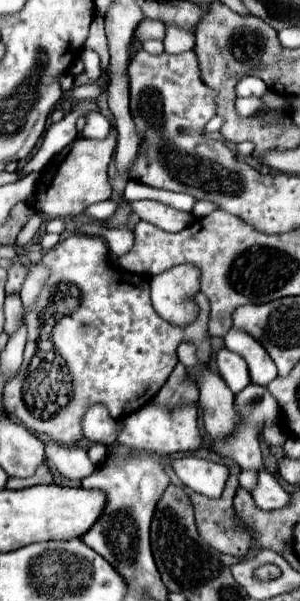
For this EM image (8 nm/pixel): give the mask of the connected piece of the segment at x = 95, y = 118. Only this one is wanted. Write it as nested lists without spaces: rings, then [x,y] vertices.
[[[89,113],[87,117],[87,125],[81,131],[83,137],[93,137],[93,139],[105,139],[105,135],[109,135],[111,131],[111,123],[109,119],[105,119],[101,113]]]

